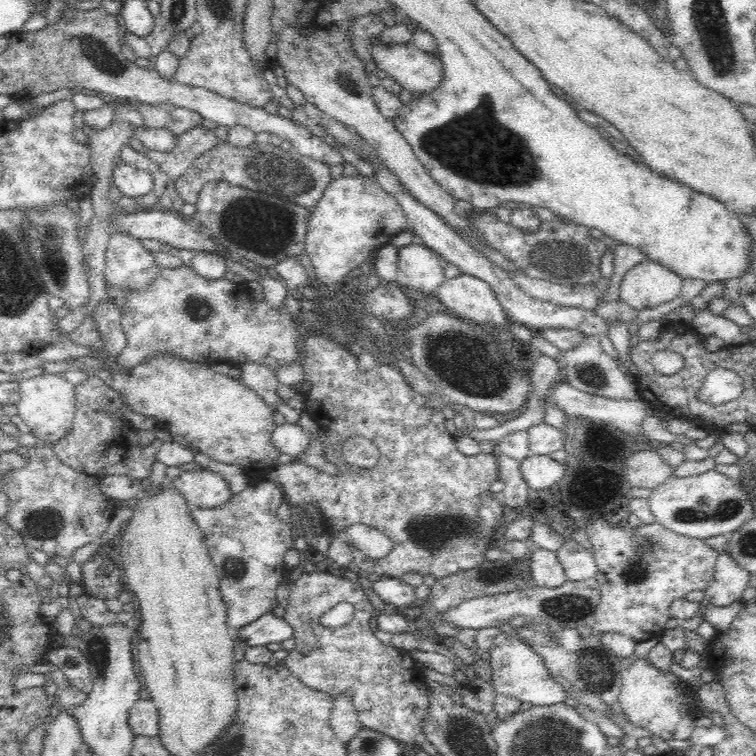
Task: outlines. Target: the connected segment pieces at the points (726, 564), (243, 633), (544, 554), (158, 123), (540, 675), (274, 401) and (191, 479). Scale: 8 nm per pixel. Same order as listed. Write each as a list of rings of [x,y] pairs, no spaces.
[[[724,547],[716,560],[712,583],[704,591],[704,603],[722,608],[741,601],[742,592],[749,586],[750,576],[727,554]]]
[[[266,613],[249,625],[233,631],[233,637],[238,637],[248,646],[264,646],[273,642],[282,642],[293,636],[293,628],[274,613]]]
[[[538,548],[531,552],[529,558],[533,585],[562,588],[568,582],[555,552]]]
[[[146,105],[138,108],[144,124],[150,128],[167,128],[176,135],[188,132],[191,128],[196,128],[206,121],[200,114],[189,111],[179,106],[168,105]]]
[[[499,633],[492,639],[488,654],[492,668],[490,684],[497,694],[513,696],[533,706],[555,705],[569,696],[568,691],[548,672],[543,658],[515,636]]]
[[[244,363],[238,366],[241,370],[238,379],[250,390],[259,394],[268,406],[278,408],[286,405],[287,402],[284,402],[276,393],[280,382],[270,367],[258,363]]]
[[[207,469],[181,472],[180,476],[170,482],[184,495],[191,512],[204,508],[220,508],[234,496],[234,493],[230,493],[228,483],[220,475]]]

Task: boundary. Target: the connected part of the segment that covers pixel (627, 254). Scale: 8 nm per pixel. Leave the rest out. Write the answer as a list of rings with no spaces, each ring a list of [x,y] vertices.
[[[619,244],[614,248],[614,266],[613,275],[608,282],[608,288],[602,296],[600,302],[612,302],[613,300],[619,300],[619,286],[622,279],[628,270],[634,268],[636,264],[647,260],[646,255],[642,253],[642,250],[636,249],[636,247]]]

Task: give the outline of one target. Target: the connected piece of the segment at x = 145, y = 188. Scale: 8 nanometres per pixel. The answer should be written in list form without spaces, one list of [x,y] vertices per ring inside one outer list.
[[[121,163],[113,167],[112,181],[120,192],[130,198],[153,192],[153,178],[148,171]]]

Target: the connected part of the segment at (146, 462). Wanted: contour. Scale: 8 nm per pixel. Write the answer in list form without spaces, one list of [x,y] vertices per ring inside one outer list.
[[[95,372],[94,375],[90,375],[85,381],[75,386],[74,398],[75,415],[72,430],[70,430],[70,434],[66,434],[62,440],[58,440],[54,446],[51,446],[57,458],[73,470],[93,477],[101,478],[101,473],[104,473],[104,477],[128,476],[143,482],[147,481],[152,473],[153,464],[157,462],[156,456],[162,447],[162,441],[156,439],[145,448],[139,445],[140,430],[134,428],[133,424],[122,416],[121,408],[126,403],[126,398],[124,396],[120,398],[119,391],[108,387],[99,373]]]

